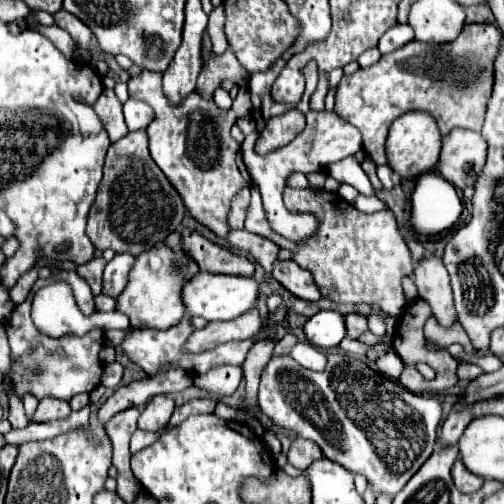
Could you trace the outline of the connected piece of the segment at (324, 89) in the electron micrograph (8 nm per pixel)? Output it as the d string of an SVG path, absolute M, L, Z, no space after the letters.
M320 72L318 86L310 99L310 109L320 111L325 108L325 97L328 93L328 73Z

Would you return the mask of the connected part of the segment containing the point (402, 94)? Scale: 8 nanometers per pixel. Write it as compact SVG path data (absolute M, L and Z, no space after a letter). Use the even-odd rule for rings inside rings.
M466 24L454 42L442 44L442 46L430 46L430 44L412 40L406 46L398 48L396 52L384 54L374 66L358 68L354 74L346 74L338 84L334 112L342 116L344 120L352 122L360 130L364 140L364 150L376 164L386 164L384 142L386 142L390 124L398 116L412 110L430 112L436 124L440 126L442 134L448 134L456 126L480 132L484 124L486 102L492 92L492 80L494 80L492 62L494 62L494 56L498 54L498 44L500 44L500 32L494 24Z

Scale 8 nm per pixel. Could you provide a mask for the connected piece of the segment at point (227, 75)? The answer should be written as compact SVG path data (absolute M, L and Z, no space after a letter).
M228 50L222 56L214 56L212 60L208 60L204 64L202 72L198 74L196 92L200 92L202 96L206 96L208 100L212 100L214 90L220 88L220 84L224 80L246 84L246 76L248 76L248 72L240 66L240 62L236 60L234 52Z

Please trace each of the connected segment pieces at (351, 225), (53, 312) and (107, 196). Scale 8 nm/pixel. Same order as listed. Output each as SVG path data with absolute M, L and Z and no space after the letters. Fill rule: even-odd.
M252 184L252 202L248 208L246 230L272 240L274 244L278 244L278 248L290 250L292 260L314 276L314 282L322 298L328 298L332 302L346 302L346 304L358 304L358 302L374 304L382 312L392 316L400 316L406 310L408 302L404 298L402 278L412 276L414 262L398 230L392 210L364 214L346 200L342 200L340 194L336 192L330 194L326 190L314 190L314 188L300 188L300 190L288 188L288 210L310 212L318 216L320 220L318 232L312 238L296 244L278 236L270 228L264 216L258 186Z
M56 282L56 284L50 284L50 286L44 286L36 292L34 296L34 302L32 302L32 320L36 324L36 328L46 334L46 336L54 336L54 338L62 338L62 336L68 336L68 334L74 334L74 336L84 336L86 332L92 332L94 328L100 328L102 332L108 332L108 330L128 330L130 328L130 322L124 314L120 312L94 312L90 316L84 316L80 312L80 308L76 306L74 302L74 296L72 296L72 290L66 282Z
M144 130L130 132L108 148L104 178L86 224L86 234L98 250L112 248L138 256L140 252L162 244L168 234L180 230L184 214L186 208L182 198L174 192L174 186L148 152L148 136Z

